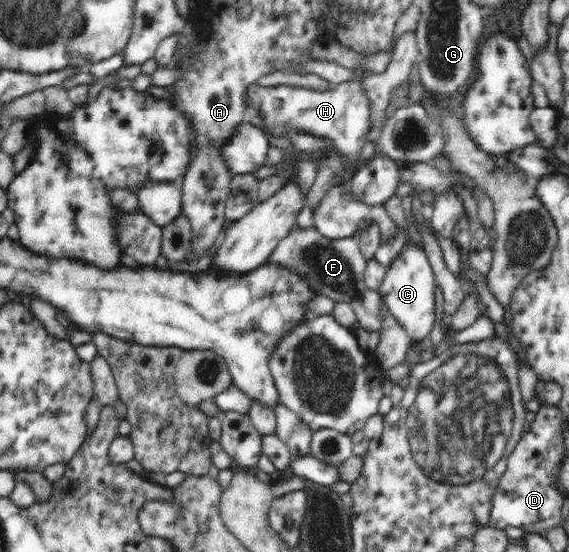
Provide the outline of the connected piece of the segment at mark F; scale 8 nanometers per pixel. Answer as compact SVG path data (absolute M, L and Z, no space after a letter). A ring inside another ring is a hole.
M298 225L279 241L267 260L281 262L281 266L293 266L297 274L305 274L305 278L309 278L308 285L316 288L318 294L337 302L350 303L357 315L359 326L369 332L376 331L380 334L382 327L380 306L383 304L383 297L378 290L370 289L366 285L364 279L366 261L355 236L331 240L319 233L315 226L300 228Z

